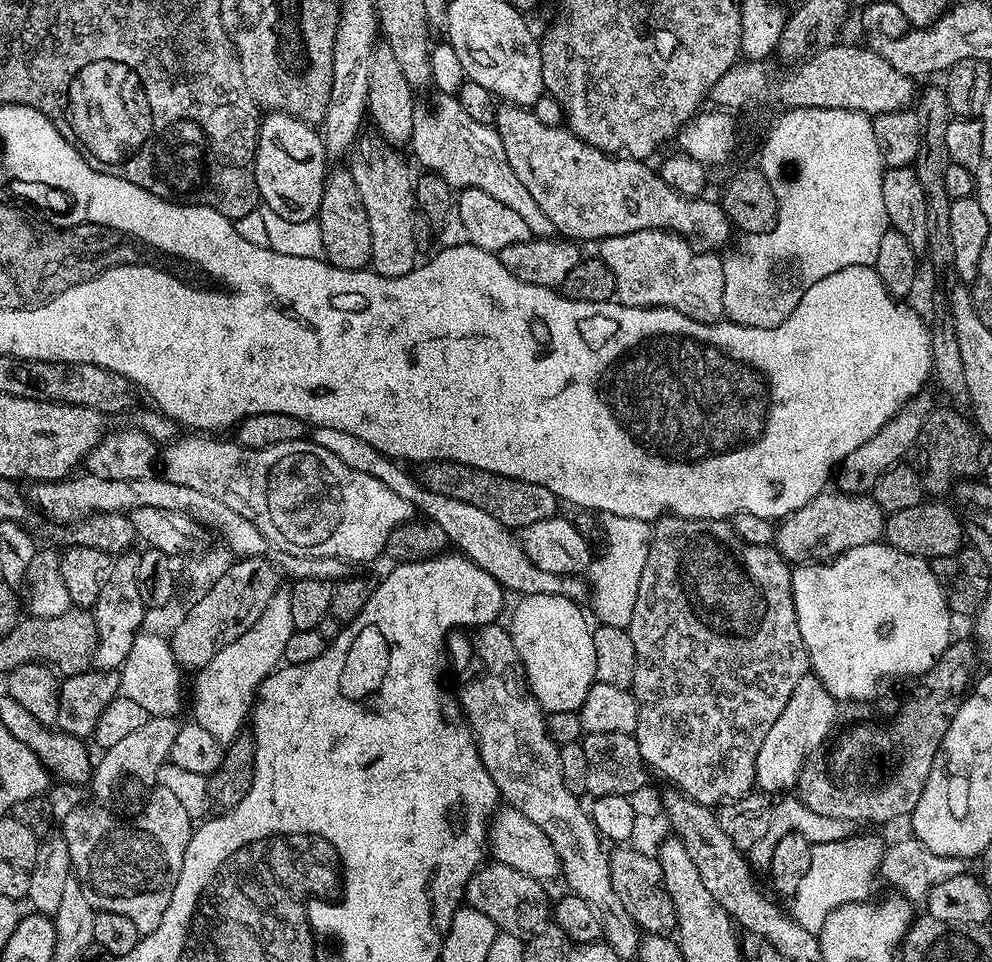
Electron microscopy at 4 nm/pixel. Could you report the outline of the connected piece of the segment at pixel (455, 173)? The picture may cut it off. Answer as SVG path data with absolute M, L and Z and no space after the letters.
M456 96L435 97L436 105L433 108L417 107L414 114L414 130L410 141L410 149L416 155L421 169L436 172L453 189L477 188L486 190L498 202L510 206L530 226L533 237L548 238L553 235L554 229L550 218L542 214L542 206L534 202L530 190L518 182L518 174L506 162L506 150L502 150L502 138L498 138L495 127L482 122L474 122L466 110L462 110Z

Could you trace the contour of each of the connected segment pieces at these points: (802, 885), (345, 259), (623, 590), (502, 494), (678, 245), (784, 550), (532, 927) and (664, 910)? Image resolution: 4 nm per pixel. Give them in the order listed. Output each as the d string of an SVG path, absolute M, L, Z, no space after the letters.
M863 832L839 842L814 844L809 869L790 898L792 917L806 930L818 934L830 912L848 902L867 901L868 890L874 878L877 879L887 845L887 839L882 835Z
M346 166L333 167L324 177L318 219L328 263L342 270L364 270L371 265L370 222L366 218L366 206L362 206L362 194L358 194L358 186L354 186L354 174Z
M647 520L631 521L632 533L616 532L607 537L604 553L597 555L586 573L586 583L592 600L591 615L597 616L600 624L607 620L630 622L634 614L634 601L638 598L638 582L642 582L642 569L646 567L646 558L650 558L650 542L653 525Z
M433 460L423 465L422 472L422 483L431 492L458 498L458 502L470 502L470 506L486 510L490 518L498 518L498 522L513 530L522 530L534 522L542 522L542 518L550 518L558 512L555 494L546 490L546 486L538 486L534 482L506 478L502 474L478 470L474 466L456 464L452 460Z
M661 229L638 230L621 236L611 236L599 241L599 259L610 266L616 279L615 299L635 308L673 308L698 322L715 324L724 316L722 286L724 285L724 262L715 251L697 250L677 232Z
M825 490L779 521L774 532L774 547L792 566L827 562L854 546L877 543L884 535L885 519L886 513L875 495L848 496L839 490Z
M488 862L473 876L466 889L467 907L482 910L499 931L519 936L527 942L550 923L550 900L544 893L545 885L505 864Z
M620 846L616 851L609 853L608 865L610 866L611 888L614 890L622 906L629 911L633 921L639 927L651 935L665 935L671 933L676 926L676 911L669 891L666 890L665 878L662 875L662 866L655 855L648 855L644 852L628 848L632 846Z

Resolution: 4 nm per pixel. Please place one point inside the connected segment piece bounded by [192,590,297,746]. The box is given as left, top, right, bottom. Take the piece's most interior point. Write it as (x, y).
(222, 699)

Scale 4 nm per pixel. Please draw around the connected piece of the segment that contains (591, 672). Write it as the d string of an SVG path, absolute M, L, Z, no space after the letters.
M530 594L517 601L510 631L534 698L545 713L579 712L586 694L597 683L589 617L586 612L584 617L577 601L558 594Z

